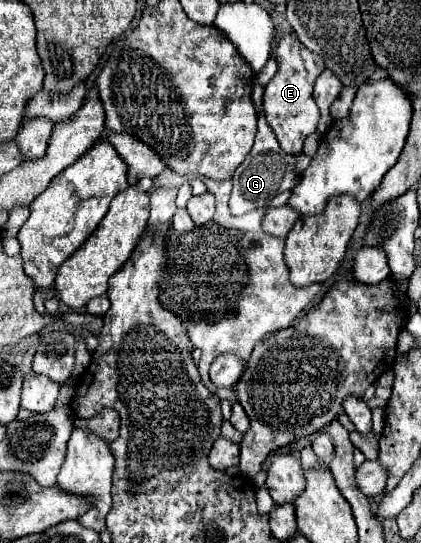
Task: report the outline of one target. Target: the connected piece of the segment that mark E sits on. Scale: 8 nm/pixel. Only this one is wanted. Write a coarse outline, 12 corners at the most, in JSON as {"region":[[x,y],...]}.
{"region":[[293,33],[275,49],[263,109],[281,147],[315,133],[313,83],[325,69]]}

